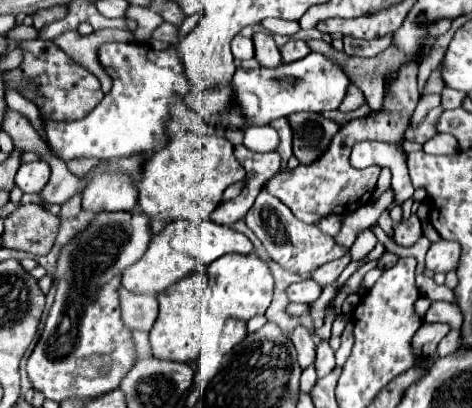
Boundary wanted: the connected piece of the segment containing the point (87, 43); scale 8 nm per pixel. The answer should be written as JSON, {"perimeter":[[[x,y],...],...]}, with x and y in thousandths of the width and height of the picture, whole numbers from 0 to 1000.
{"perimeter":[[[218,69],[218,74],[201,74],[184,88],[172,88],[163,74],[150,74],[150,78],[138,78],[117,93],[117,108],[129,123],[138,123],[163,157],[172,157],[176,167],[197,176],[210,191],[218,221],[231,225],[235,191],[227,181],[218,181],[214,162],[206,162],[206,118],[218,103],[286,103],[286,88],[273,74]]]}

